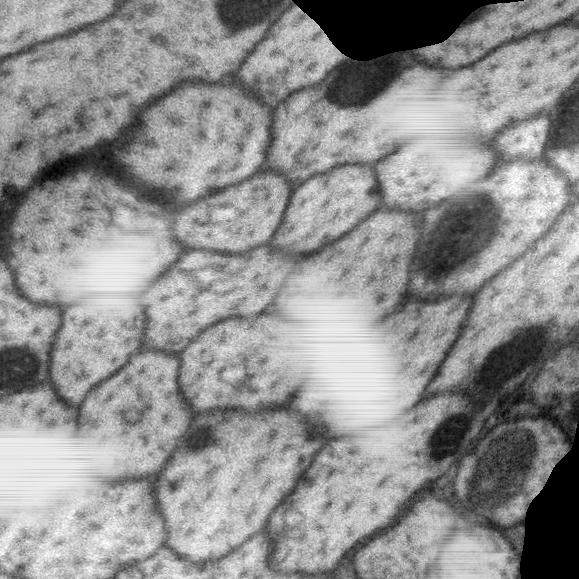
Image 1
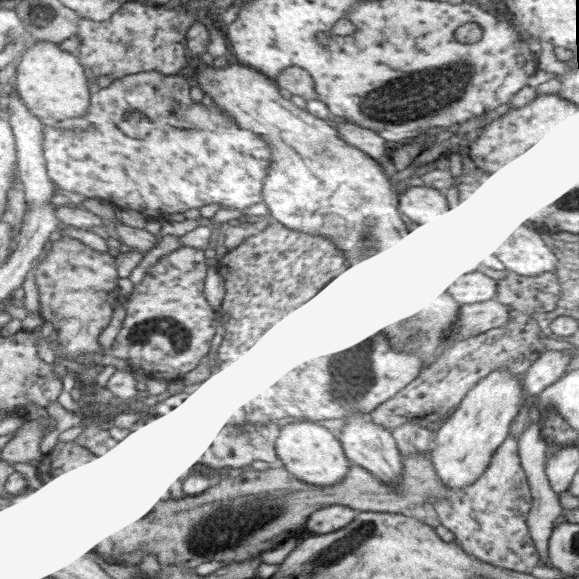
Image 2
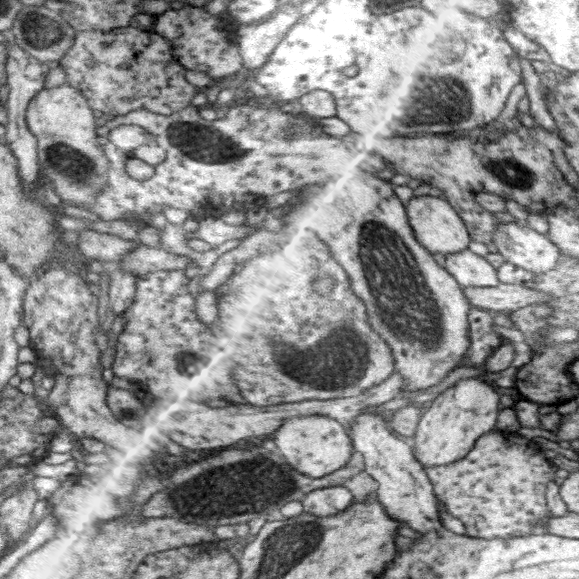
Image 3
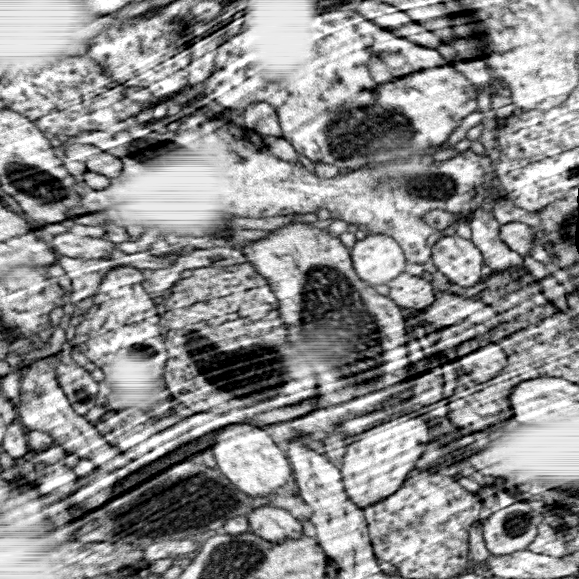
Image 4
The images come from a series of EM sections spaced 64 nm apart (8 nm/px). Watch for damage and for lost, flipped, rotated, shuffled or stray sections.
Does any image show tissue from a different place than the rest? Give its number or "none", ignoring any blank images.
1

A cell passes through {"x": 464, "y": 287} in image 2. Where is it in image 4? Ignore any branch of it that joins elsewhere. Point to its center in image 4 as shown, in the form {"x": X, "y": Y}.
{"x": 407, "y": 291}

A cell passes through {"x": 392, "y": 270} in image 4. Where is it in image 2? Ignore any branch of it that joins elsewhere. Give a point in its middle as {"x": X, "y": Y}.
{"x": 426, "y": 206}

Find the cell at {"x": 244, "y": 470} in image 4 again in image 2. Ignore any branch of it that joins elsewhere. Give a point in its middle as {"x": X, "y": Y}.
{"x": 309, "y": 450}

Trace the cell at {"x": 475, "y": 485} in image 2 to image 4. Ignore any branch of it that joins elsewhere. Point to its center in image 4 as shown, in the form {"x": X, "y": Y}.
{"x": 424, "y": 528}

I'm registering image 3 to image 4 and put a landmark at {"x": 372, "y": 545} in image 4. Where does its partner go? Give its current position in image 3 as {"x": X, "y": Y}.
{"x": 440, "y": 507}

